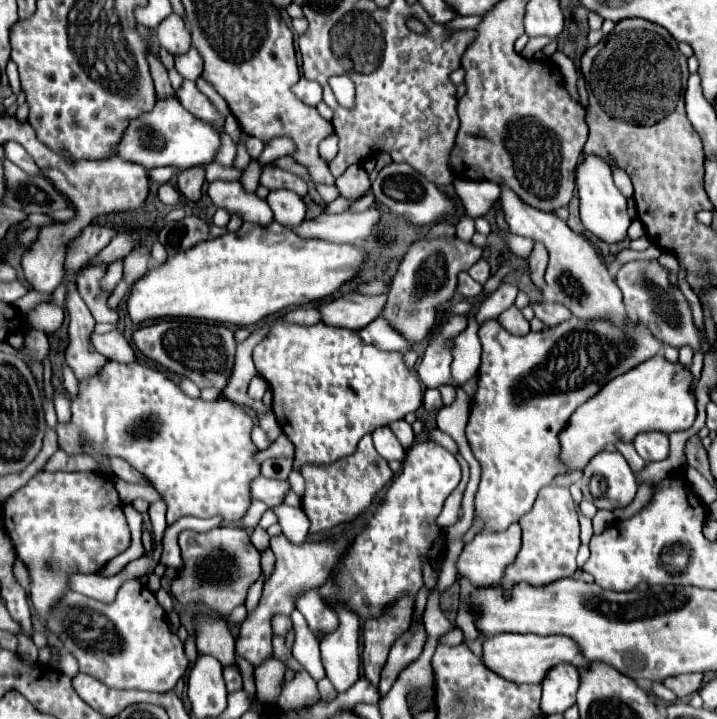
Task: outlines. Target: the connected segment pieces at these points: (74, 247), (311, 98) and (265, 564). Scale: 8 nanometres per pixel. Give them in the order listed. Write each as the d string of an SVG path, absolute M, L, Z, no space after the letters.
M93 225L85 227L83 233L67 247L65 273L77 271L83 263L95 257L115 237L115 233L117 233L115 229L107 229L107 227L93 227Z
M301 77L299 83L295 83L293 93L295 93L303 103L315 107L315 105L321 101L321 93L323 93L323 89L321 89L321 85L319 85L317 81L309 81L309 79Z
M267 547L261 551L261 567L263 567L263 575L265 575L265 581L267 581L267 575L271 575L273 571L273 563L275 563L275 555L273 551Z

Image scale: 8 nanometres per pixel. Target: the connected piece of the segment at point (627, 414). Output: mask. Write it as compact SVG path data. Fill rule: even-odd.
M651 357L639 367L611 379L597 395L593 395L585 405L575 411L561 431L561 459L575 471L585 467L593 455L605 449L607 443L627 441L631 443L635 435L645 431L685 431L693 425L697 417L695 395L693 395L693 375L689 367L669 363L663 357Z

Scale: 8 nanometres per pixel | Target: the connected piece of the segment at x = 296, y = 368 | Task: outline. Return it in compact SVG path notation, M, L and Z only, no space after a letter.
M277 321L271 325L265 339L255 347L253 361L257 371L269 383L273 391L273 413L283 433L295 445L295 469L303 465L331 465L351 453L359 439L373 433L377 427L389 425L403 419L421 407L423 391L415 371L407 371L401 353L381 351L373 345L363 343L351 329L317 323L311 327Z

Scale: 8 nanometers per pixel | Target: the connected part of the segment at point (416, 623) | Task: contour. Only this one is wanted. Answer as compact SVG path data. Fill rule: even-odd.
M413 619L411 627L403 633L403 637L399 637L393 643L393 647L389 651L389 659L381 671L381 681L379 681L381 697L391 689L399 671L403 667L407 667L409 663L413 663L421 655L425 641L427 641L427 633L423 627L423 619Z

